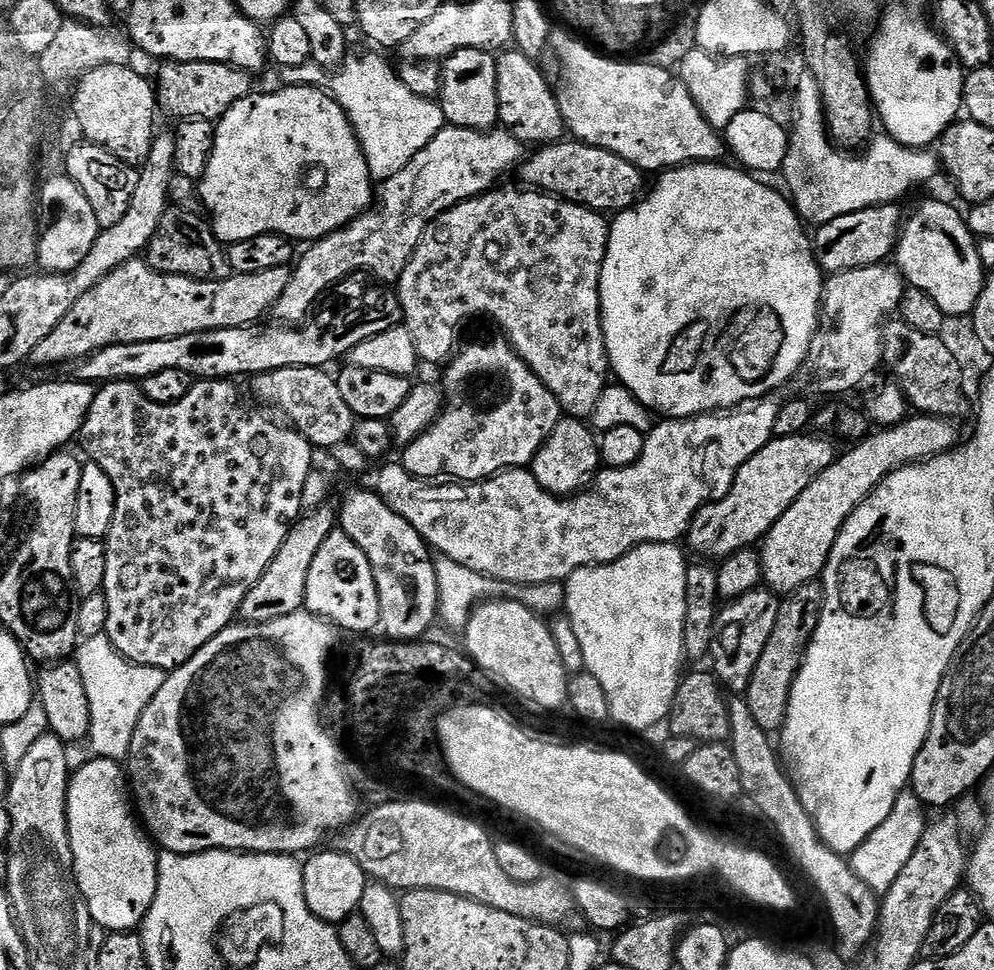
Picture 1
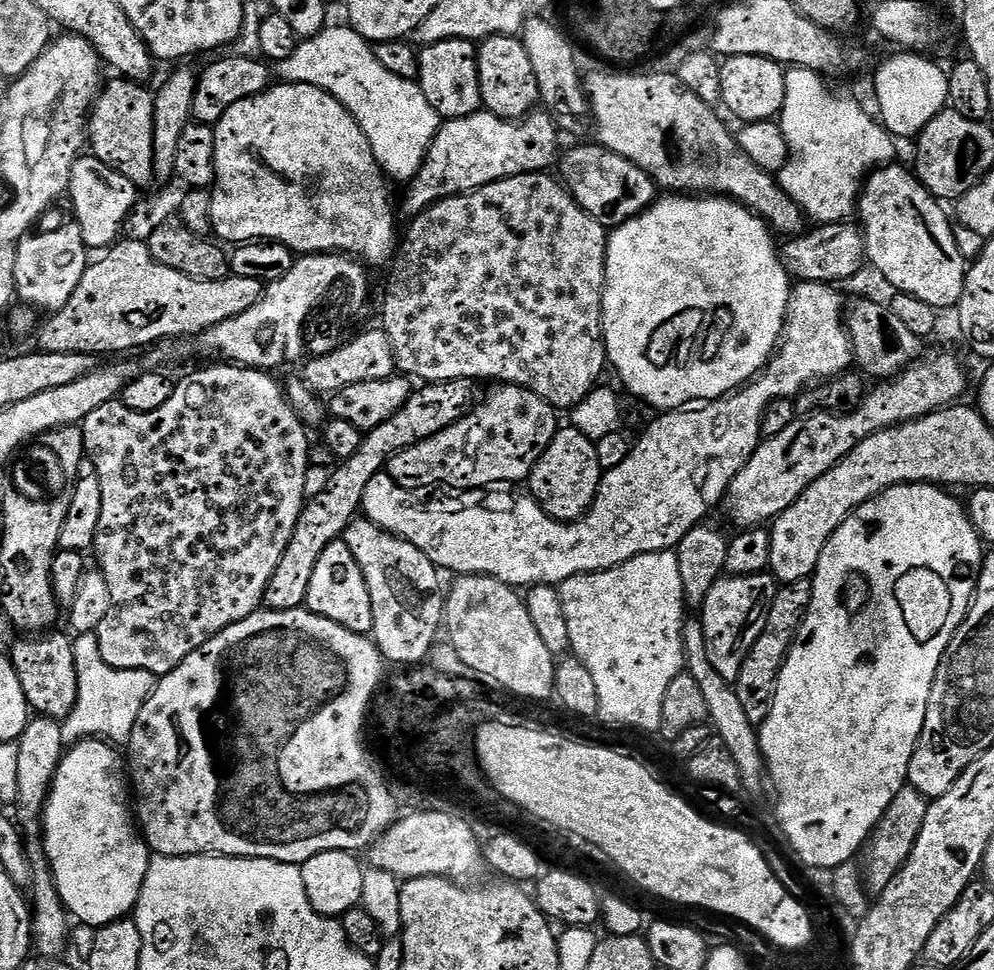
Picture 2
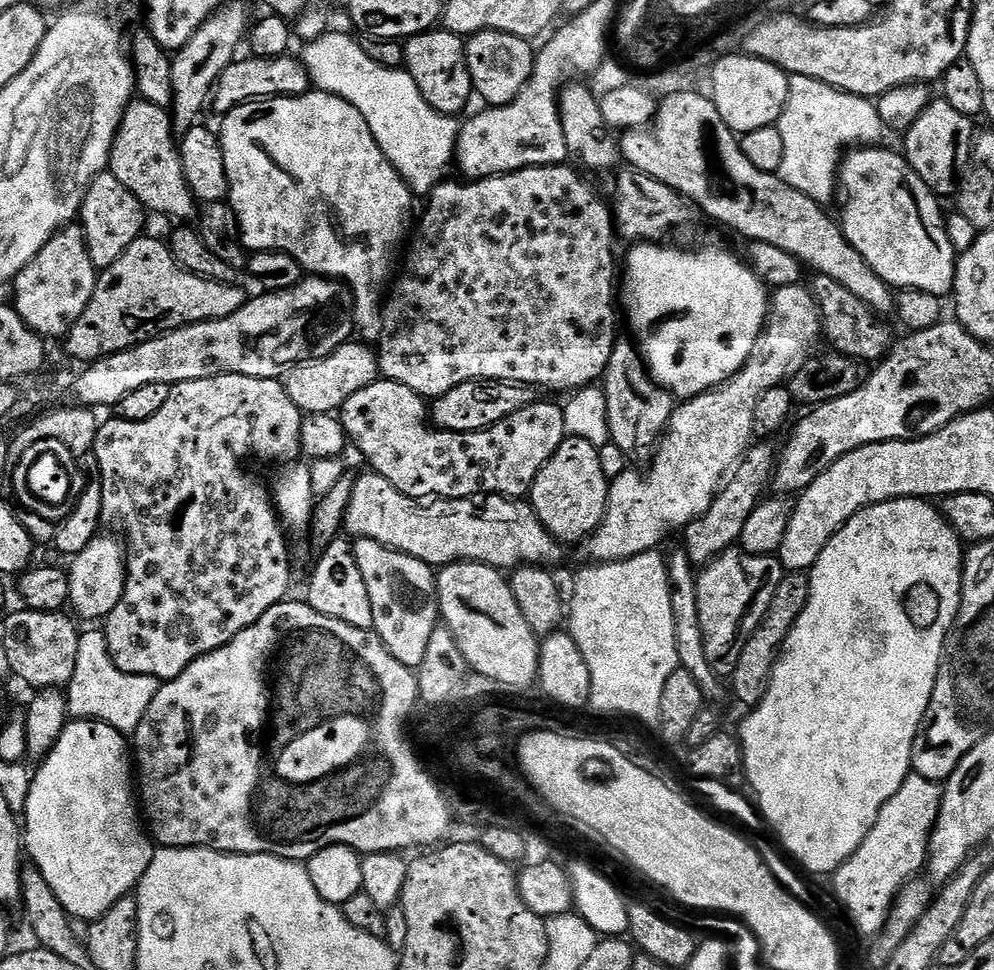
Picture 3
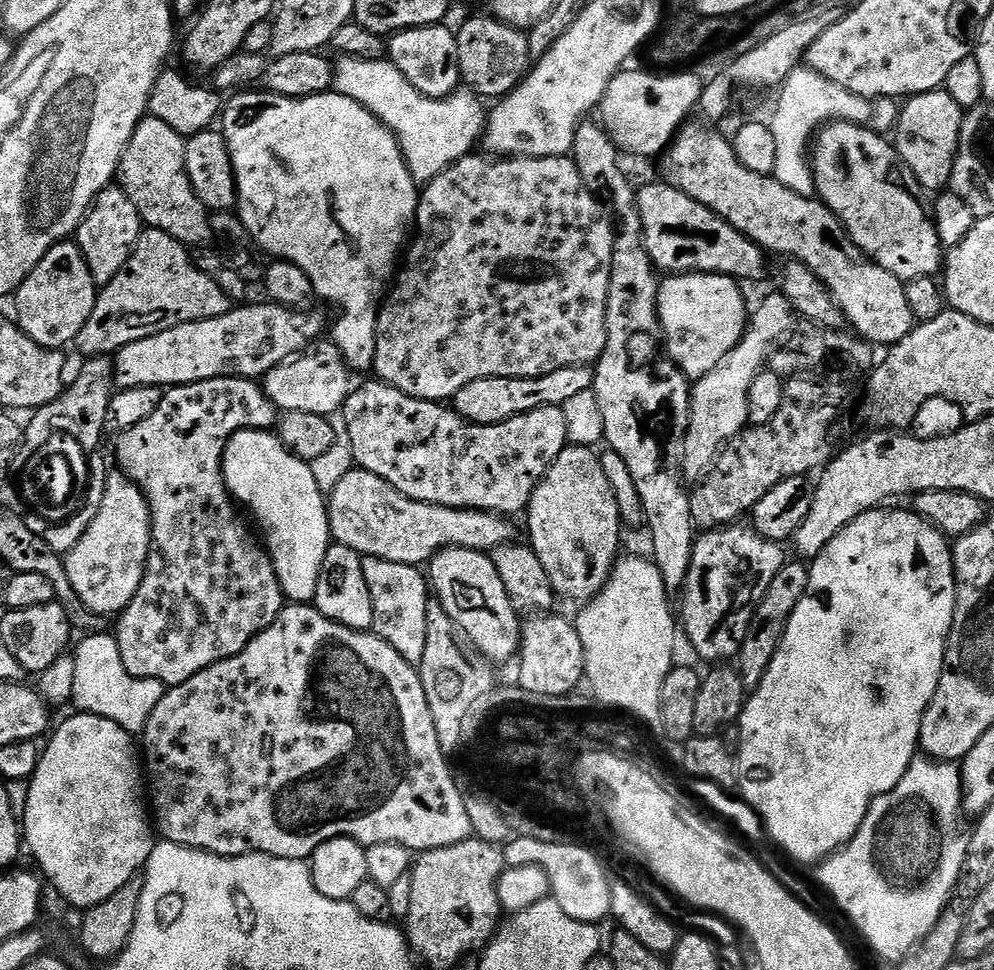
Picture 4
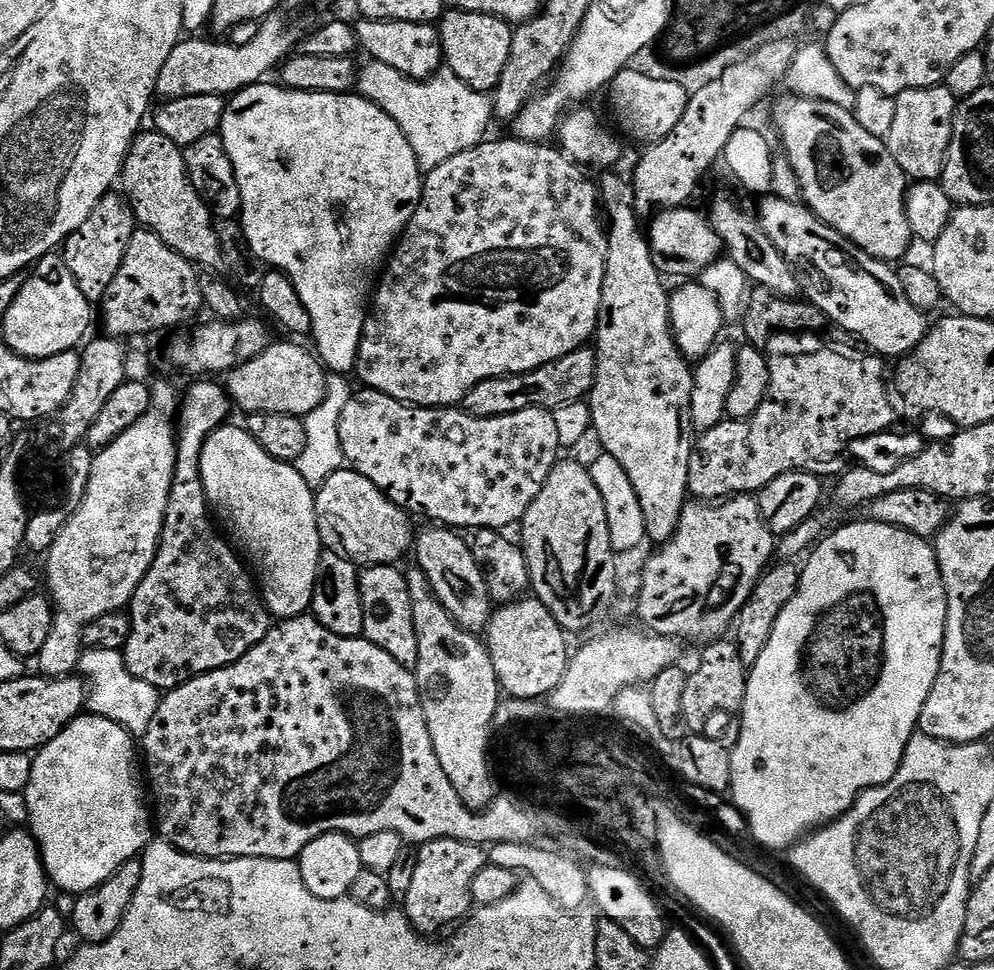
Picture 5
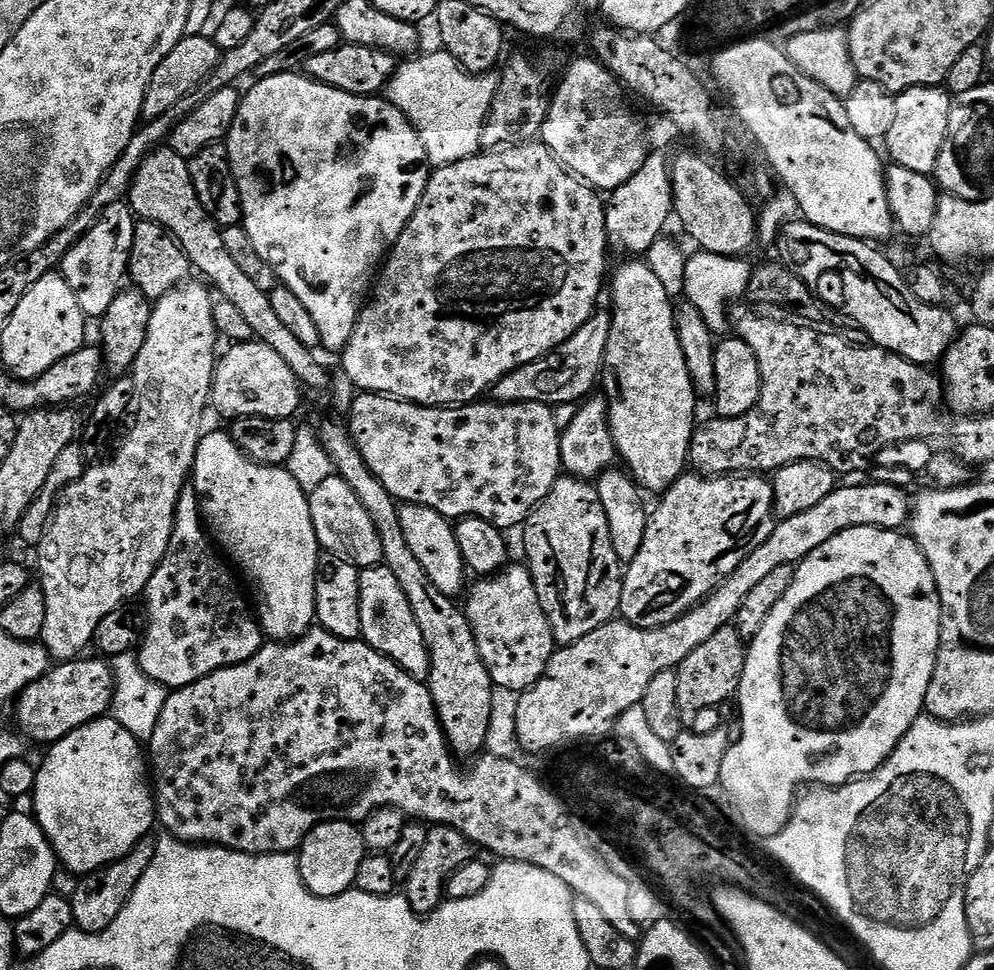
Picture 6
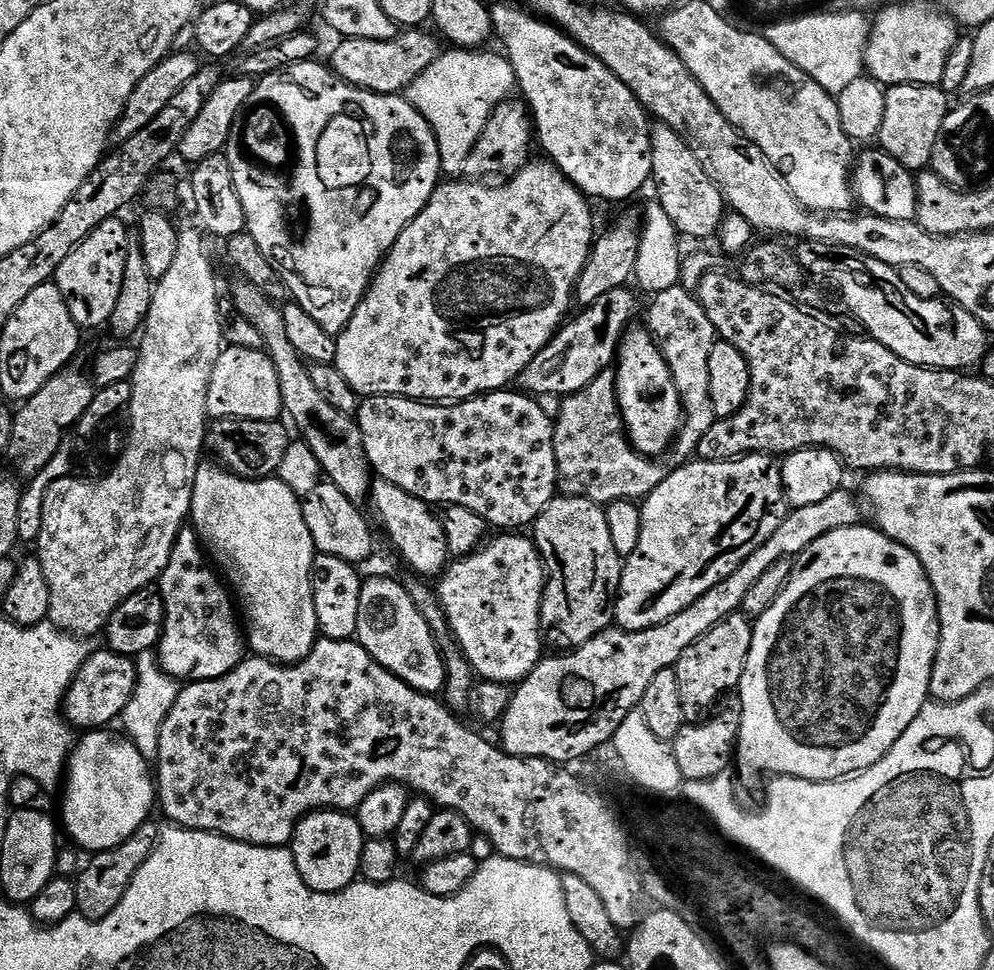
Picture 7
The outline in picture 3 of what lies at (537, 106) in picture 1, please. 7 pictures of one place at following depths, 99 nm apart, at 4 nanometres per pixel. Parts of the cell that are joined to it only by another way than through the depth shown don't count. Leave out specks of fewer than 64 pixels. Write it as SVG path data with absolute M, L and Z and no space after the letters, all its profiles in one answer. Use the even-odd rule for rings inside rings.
M486 30L476 32L467 37L464 53L466 54L466 66L470 70L472 90L477 97L481 96L485 105L497 108L508 104L526 86L526 82L532 77L536 52L529 41L520 36L506 34L498 30Z

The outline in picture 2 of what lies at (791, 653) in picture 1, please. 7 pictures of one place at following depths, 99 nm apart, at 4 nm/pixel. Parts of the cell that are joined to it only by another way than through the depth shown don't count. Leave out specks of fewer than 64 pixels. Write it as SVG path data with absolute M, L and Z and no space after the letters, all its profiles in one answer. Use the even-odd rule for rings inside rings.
M811 579L777 587L774 606L770 606L766 630L762 630L762 638L754 642L754 650L746 654L746 662L742 664L742 674L738 674L734 687L738 694L738 702L742 702L742 707L746 710L746 718L750 718L750 722L754 725L759 725L767 718L768 711L772 708L780 671L786 662L789 650L792 649L793 642L796 641L796 635L804 625L811 601Z

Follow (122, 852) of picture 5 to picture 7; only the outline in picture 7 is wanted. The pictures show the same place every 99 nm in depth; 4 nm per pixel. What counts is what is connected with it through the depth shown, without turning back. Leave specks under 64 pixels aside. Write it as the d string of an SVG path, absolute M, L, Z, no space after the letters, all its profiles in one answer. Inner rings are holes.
M88 730L75 741L68 758L64 801L60 804L59 823L68 836L88 854L105 852L130 838L138 826L149 823L158 800L150 762L138 754L138 746L116 730Z

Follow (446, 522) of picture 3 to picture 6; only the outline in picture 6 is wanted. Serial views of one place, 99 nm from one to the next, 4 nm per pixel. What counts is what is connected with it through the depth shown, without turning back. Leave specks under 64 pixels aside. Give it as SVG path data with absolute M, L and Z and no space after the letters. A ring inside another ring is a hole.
M334 474L326 478L318 490L310 493L308 505L310 518L314 522L314 534L325 553L348 560L361 570L377 567L383 561L382 538L378 538L378 530L370 514L366 514L366 506L358 502L358 494L354 494L342 477Z

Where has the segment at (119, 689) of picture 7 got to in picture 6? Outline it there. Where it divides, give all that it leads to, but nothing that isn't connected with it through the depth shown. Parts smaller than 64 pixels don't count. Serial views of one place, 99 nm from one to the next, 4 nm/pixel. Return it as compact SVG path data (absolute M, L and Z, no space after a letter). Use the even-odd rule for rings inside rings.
M104 658L84 659L57 663L49 667L44 677L20 691L14 706L18 708L16 724L23 737L51 746L66 738L66 734L109 715L116 685L112 665Z

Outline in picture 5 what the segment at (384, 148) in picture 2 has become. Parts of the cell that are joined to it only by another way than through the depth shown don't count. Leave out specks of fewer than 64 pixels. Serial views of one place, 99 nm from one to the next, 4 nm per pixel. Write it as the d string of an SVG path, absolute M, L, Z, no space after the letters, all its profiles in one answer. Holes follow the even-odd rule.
M368 62L359 69L355 91L398 122L424 174L442 166L446 158L454 158L454 154L481 144L489 135L488 123L494 120L491 99L485 93L475 92L447 70L437 72L429 80L415 80L385 64Z

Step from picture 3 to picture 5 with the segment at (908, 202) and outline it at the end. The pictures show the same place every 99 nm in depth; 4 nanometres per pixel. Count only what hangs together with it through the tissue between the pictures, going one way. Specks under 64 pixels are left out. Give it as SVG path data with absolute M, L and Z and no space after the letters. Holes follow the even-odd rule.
M787 94L780 100L780 109L776 112L776 124L780 127L780 140L782 150L788 155L790 166L794 170L794 174L800 183L803 203L811 208L815 216L822 222L826 222L834 230L838 230L838 234L845 236L850 242L854 242L862 250L866 250L866 254L870 254L874 258L885 262L900 262L905 259L904 256L908 252L908 247L914 244L912 235L912 227L908 221L908 197L906 195L910 181L904 175L902 166L898 166L898 162L894 162L894 158L890 154L887 143L883 139L874 137L856 120L855 111L838 106L834 102L822 102L821 100L808 100L805 96L797 96L795 94Z

